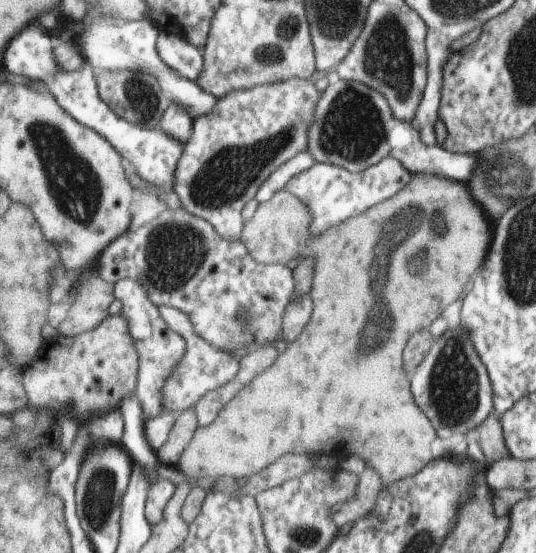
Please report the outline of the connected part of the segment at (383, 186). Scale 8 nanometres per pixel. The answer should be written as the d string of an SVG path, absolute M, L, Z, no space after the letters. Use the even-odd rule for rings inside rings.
M393 157L384 159L360 173L350 173L350 170L334 164L315 162L306 171L292 177L285 189L296 194L313 211L313 233L322 235L342 221L356 217L366 209L394 197L400 189L404 190L414 179L417 179L416 176L410 173L398 158Z

